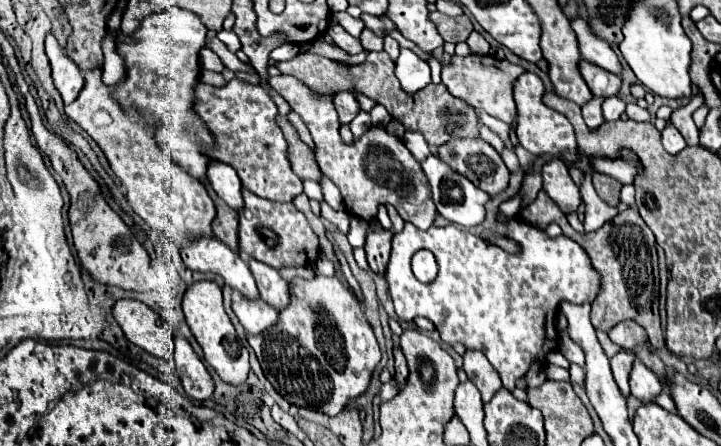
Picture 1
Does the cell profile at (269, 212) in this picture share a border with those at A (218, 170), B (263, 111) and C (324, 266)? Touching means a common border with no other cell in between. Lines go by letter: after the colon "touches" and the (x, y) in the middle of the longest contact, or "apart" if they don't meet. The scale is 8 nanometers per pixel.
A: touches (243, 200)
B: touches (265, 197)
C: touches (316, 259)

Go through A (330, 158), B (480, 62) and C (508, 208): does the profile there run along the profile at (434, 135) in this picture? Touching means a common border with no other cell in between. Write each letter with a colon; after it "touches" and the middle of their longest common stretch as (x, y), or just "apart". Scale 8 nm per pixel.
A: touches (305, 84)
B: touches (456, 95)
C: apart

